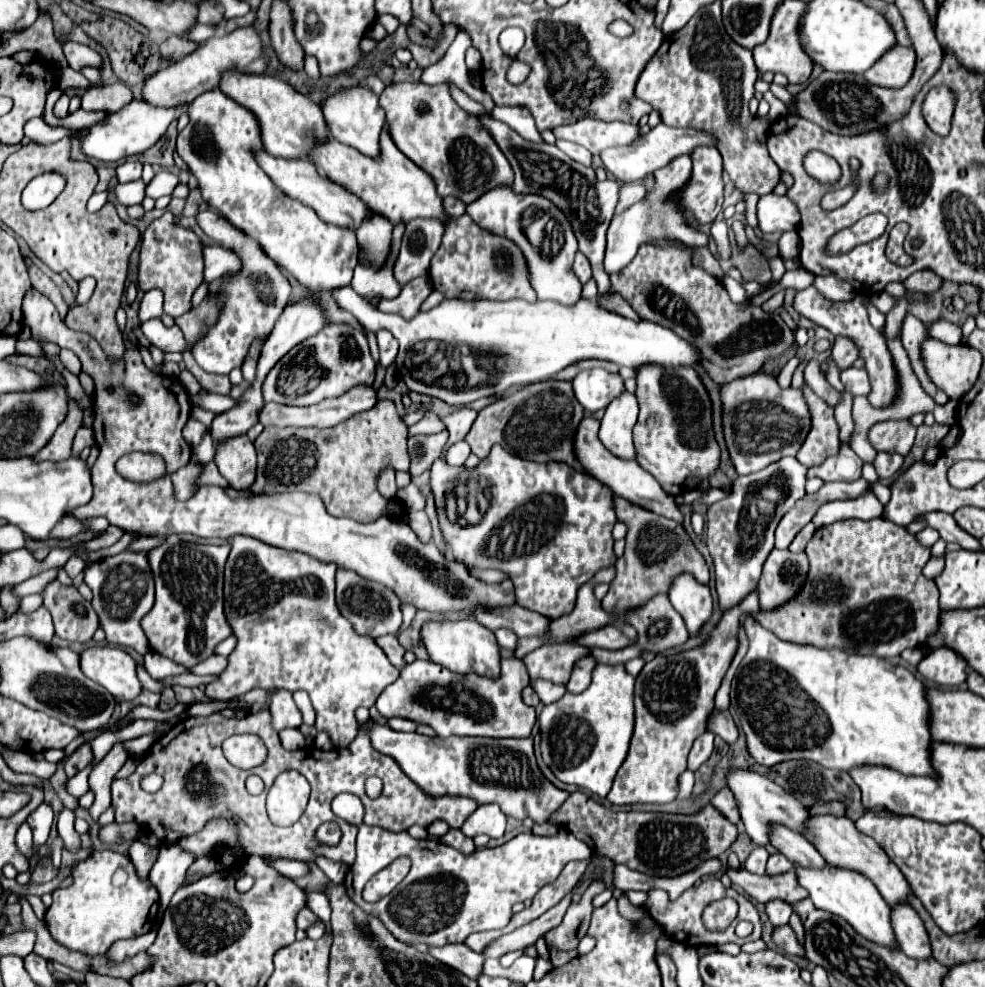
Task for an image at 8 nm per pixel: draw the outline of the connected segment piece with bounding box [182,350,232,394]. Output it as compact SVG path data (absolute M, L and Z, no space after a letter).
M182 352L182 360L184 360L184 366L196 376L196 380L200 382L200 386L206 390L206 392L212 392L212 394L230 394L230 380L228 376L218 376L218 374L210 374L210 372L204 372L202 368L198 368L198 364L192 360L190 352Z

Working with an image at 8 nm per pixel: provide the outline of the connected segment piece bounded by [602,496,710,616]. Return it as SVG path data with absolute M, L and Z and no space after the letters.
M616 496L618 520L628 524L626 550L624 556L616 562L616 578L610 582L610 590L602 600L602 608L608 614L622 616L624 612L644 606L652 596L668 594L670 580L680 574L692 574L700 584L710 582L710 572L704 556L696 550L684 526L676 520L658 516L646 508L640 508L620 496Z

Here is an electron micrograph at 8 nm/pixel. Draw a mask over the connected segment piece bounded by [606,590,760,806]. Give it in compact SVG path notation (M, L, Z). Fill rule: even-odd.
M752 590L734 608L728 608L712 632L710 640L694 650L686 650L674 656L656 656L646 662L636 678L634 704L636 704L636 724L630 740L630 750L620 766L614 786L606 800L616 806L628 804L666 804L676 798L678 776L686 770L688 752L698 736L706 732L706 720L714 708L714 694L730 668L730 662L738 650L740 616L746 612L758 612L758 592ZM648 704L684 704L684 716L664 722L660 720Z

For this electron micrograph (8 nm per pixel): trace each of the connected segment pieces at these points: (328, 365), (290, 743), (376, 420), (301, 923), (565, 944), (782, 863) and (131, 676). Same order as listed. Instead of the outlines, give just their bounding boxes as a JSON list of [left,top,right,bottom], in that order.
[[262,324,376,406],[280,728,306,750],[248,400,408,522],[298,908,320,930],[544,882,606,950],[766,852,792,874],[80,648,142,700]]

